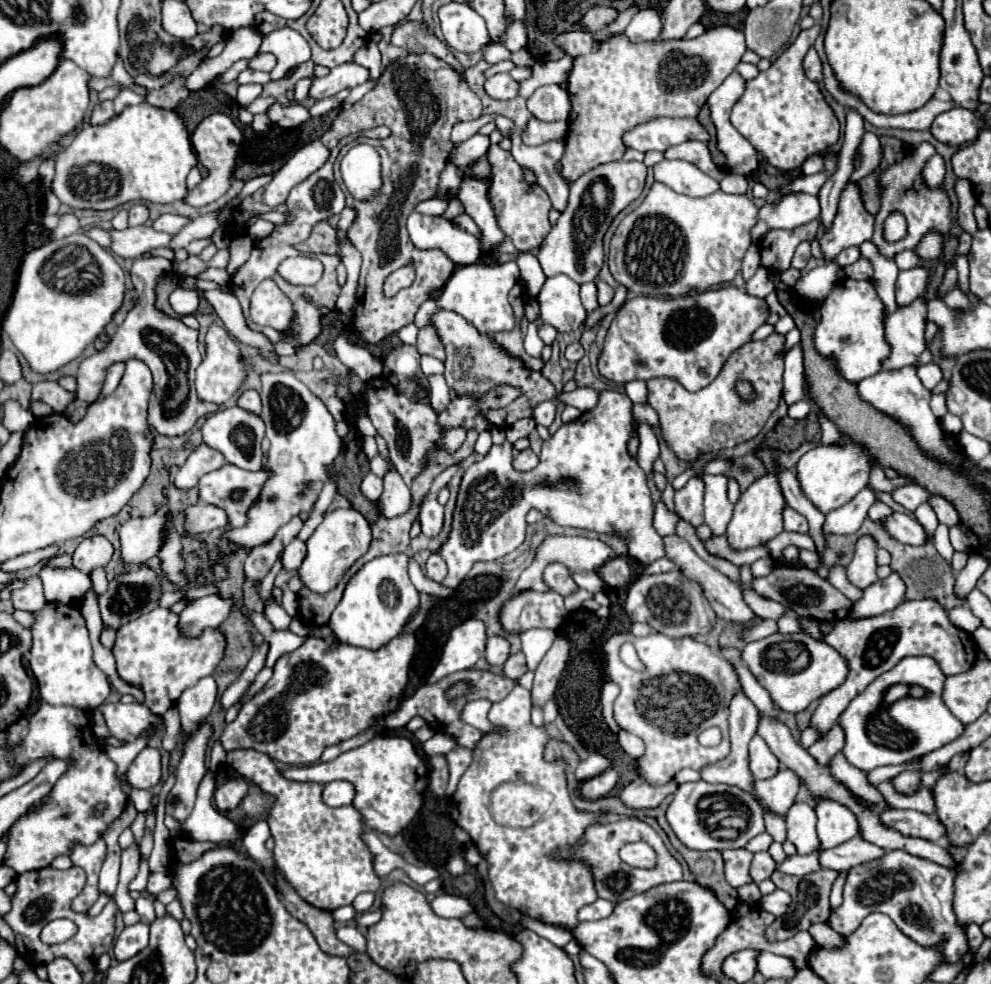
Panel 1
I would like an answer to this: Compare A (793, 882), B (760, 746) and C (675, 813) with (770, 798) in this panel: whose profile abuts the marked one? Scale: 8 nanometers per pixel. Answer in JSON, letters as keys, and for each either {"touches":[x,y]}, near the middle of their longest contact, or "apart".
{"A":"apart","B":{"touches":[768,777]},"C":{"touches":[758,799]}}

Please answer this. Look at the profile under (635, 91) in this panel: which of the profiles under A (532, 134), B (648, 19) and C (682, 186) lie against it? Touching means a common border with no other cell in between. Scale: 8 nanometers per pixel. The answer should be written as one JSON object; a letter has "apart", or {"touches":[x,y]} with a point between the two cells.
{"A":{"touches":[567,129]},"B":{"touches":[638,42]},"C":"apart"}

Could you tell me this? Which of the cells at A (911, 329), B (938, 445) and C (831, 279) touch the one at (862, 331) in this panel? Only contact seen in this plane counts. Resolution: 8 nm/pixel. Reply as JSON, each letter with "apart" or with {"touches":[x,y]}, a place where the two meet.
{"A":{"touches":[887,342]},"B":{"touches":[869,375]},"C":{"touches":[830,291]}}

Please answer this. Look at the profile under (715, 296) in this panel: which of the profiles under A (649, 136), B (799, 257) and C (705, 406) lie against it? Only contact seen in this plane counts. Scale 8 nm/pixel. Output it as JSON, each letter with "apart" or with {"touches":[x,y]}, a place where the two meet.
{"A":"apart","B":"apart","C":{"touches":[706,385]}}

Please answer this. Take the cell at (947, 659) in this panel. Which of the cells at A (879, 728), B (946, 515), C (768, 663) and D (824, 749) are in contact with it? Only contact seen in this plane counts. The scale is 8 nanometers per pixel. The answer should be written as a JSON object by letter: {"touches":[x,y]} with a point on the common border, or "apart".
{"A":{"touches":[890,669]},"B":"apart","C":{"touches":[847,665]},"D":{"touches":[829,729]}}

